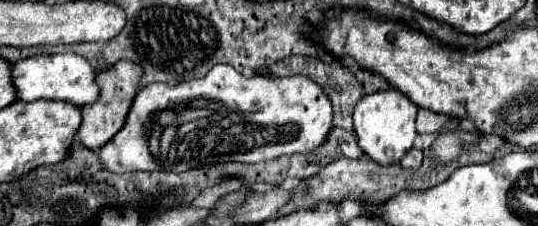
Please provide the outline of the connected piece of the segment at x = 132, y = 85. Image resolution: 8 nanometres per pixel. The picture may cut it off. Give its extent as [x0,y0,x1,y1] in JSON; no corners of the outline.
[76,61,144,149]

